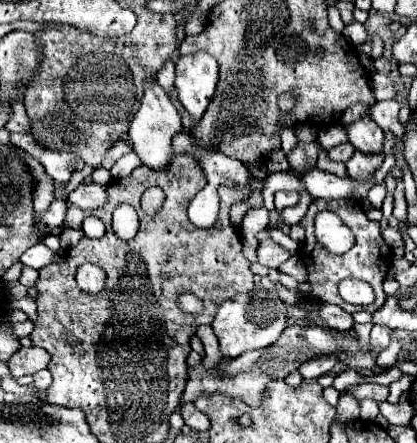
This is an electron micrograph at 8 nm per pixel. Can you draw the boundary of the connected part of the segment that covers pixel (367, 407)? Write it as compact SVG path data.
M363 399L363 401L359 403L359 407L361 407L361 419L375 421L375 417L379 415L379 405L377 405L377 401L373 401L373 399Z

